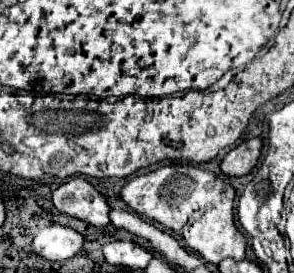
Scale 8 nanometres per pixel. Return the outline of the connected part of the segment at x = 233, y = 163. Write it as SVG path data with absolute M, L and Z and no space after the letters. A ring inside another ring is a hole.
M254 137L254 139L246 139L244 143L240 143L238 147L234 147L220 163L220 169L224 175L232 177L240 177L240 175L246 175L250 173L258 159L260 159L260 153L262 153L262 139Z

